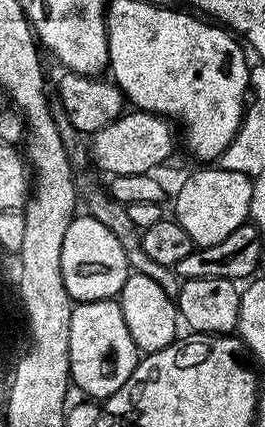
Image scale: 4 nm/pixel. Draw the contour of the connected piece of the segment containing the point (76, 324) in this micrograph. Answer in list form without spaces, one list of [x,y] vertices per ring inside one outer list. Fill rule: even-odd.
[[[105,298],[99,302],[79,302],[72,312],[72,324],[68,332],[68,348],[70,349],[70,376],[73,385],[83,390],[90,400],[111,398],[132,376],[140,361],[140,351],[132,340],[132,332],[128,332],[128,324],[124,324],[124,312],[117,301]]]

